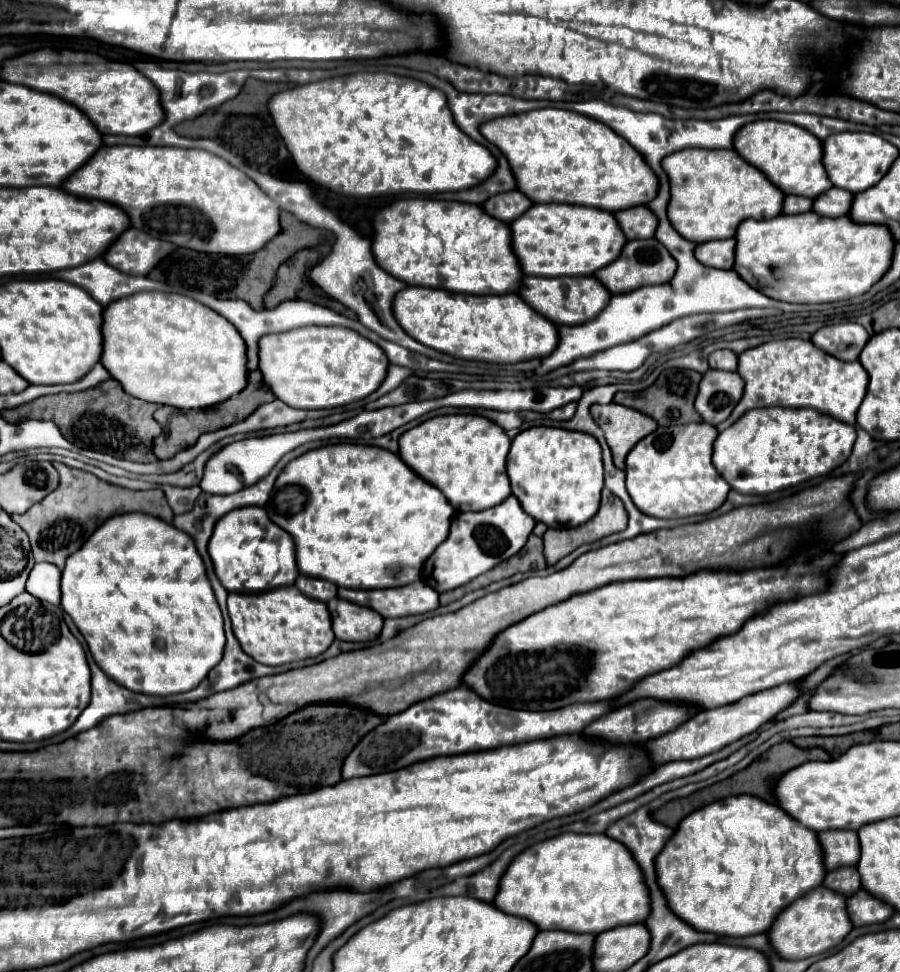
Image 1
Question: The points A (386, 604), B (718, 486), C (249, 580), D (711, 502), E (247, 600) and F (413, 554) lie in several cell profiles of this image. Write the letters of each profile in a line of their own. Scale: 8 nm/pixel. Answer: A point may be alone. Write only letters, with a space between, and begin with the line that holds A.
A
B D
C
E
F

